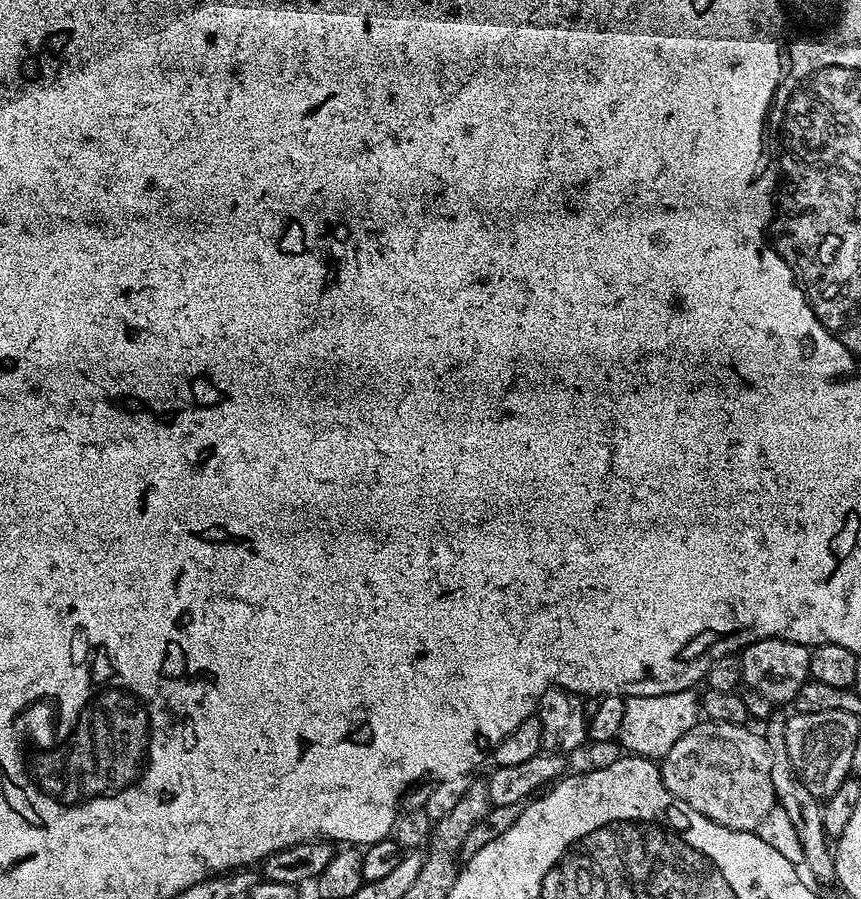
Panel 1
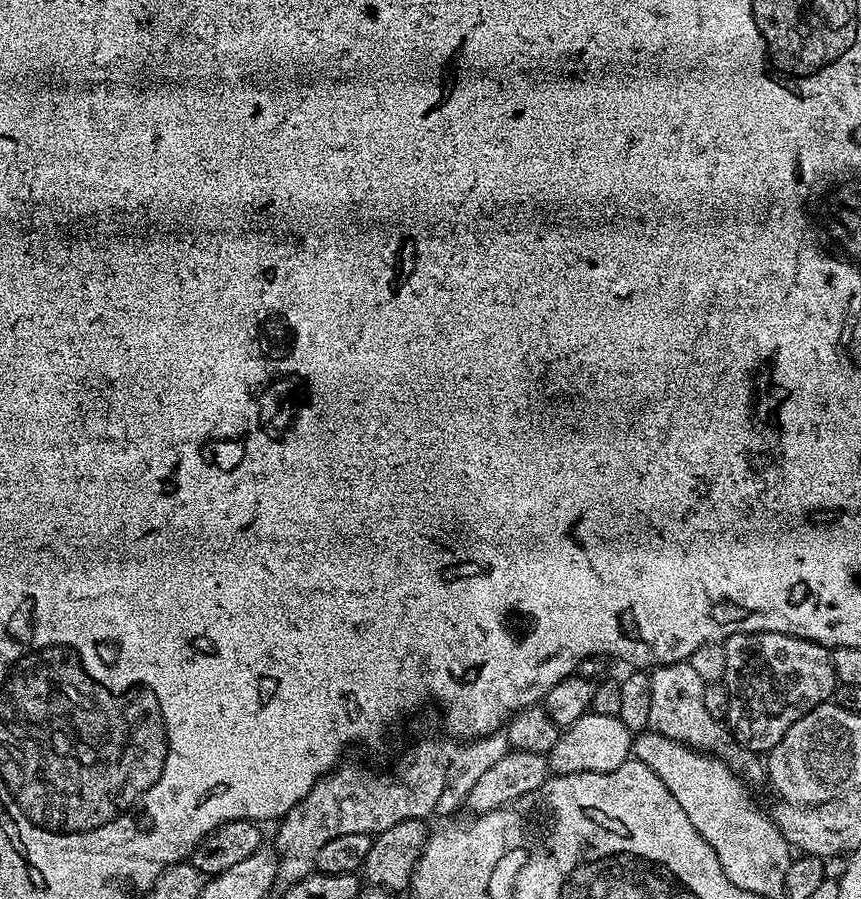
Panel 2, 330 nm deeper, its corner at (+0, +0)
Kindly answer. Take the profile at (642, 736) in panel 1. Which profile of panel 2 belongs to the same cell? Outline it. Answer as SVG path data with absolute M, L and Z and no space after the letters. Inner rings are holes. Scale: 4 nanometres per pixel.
M687 661L653 669L649 676L651 700L648 728L651 731L660 733L671 740L677 740L680 744L699 752L718 757L733 772L744 774L747 781L763 779L766 768L759 753L742 746L721 721L712 718L707 713L705 684Z

